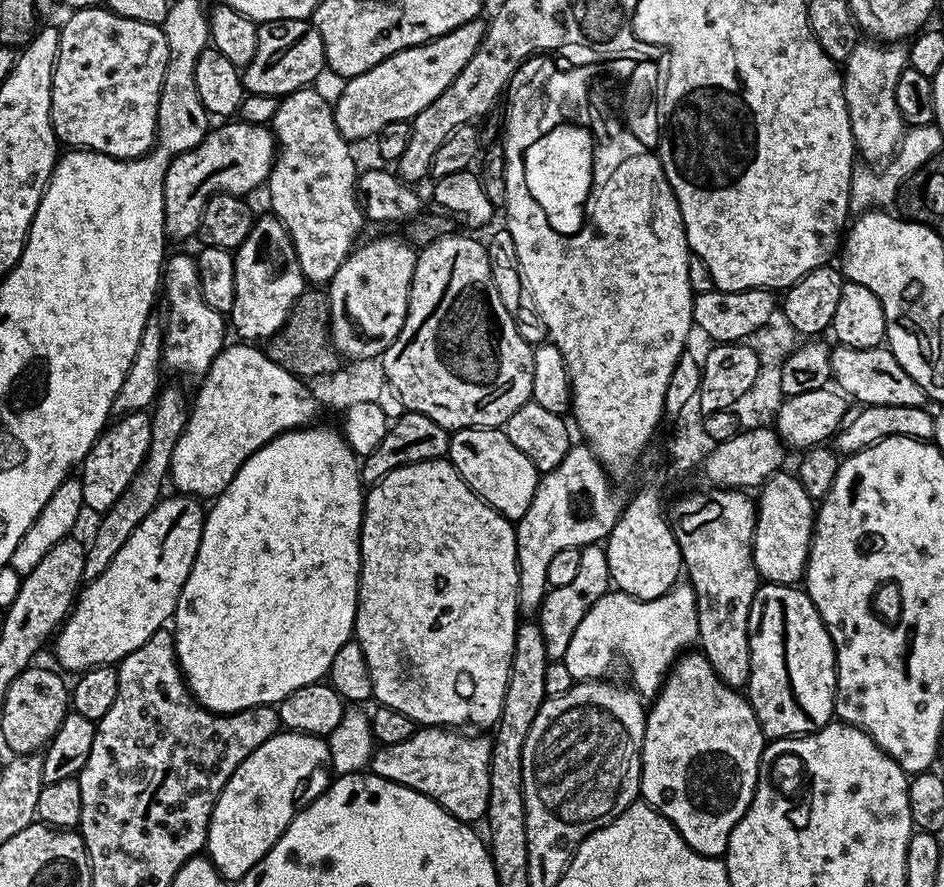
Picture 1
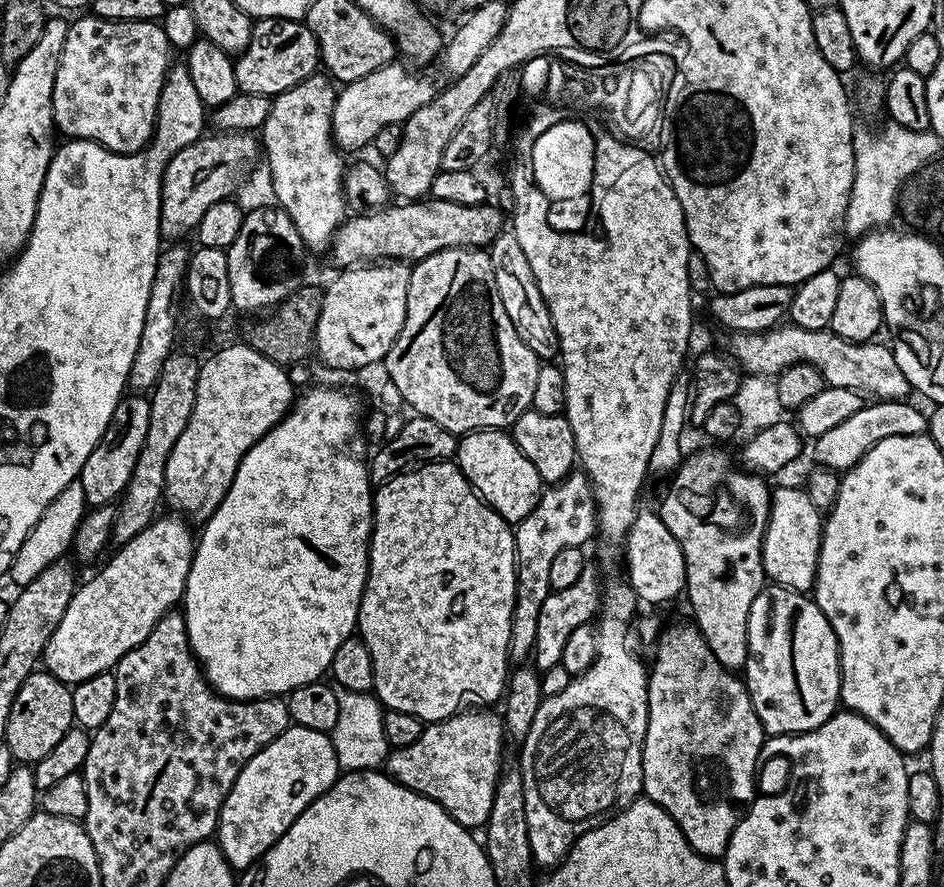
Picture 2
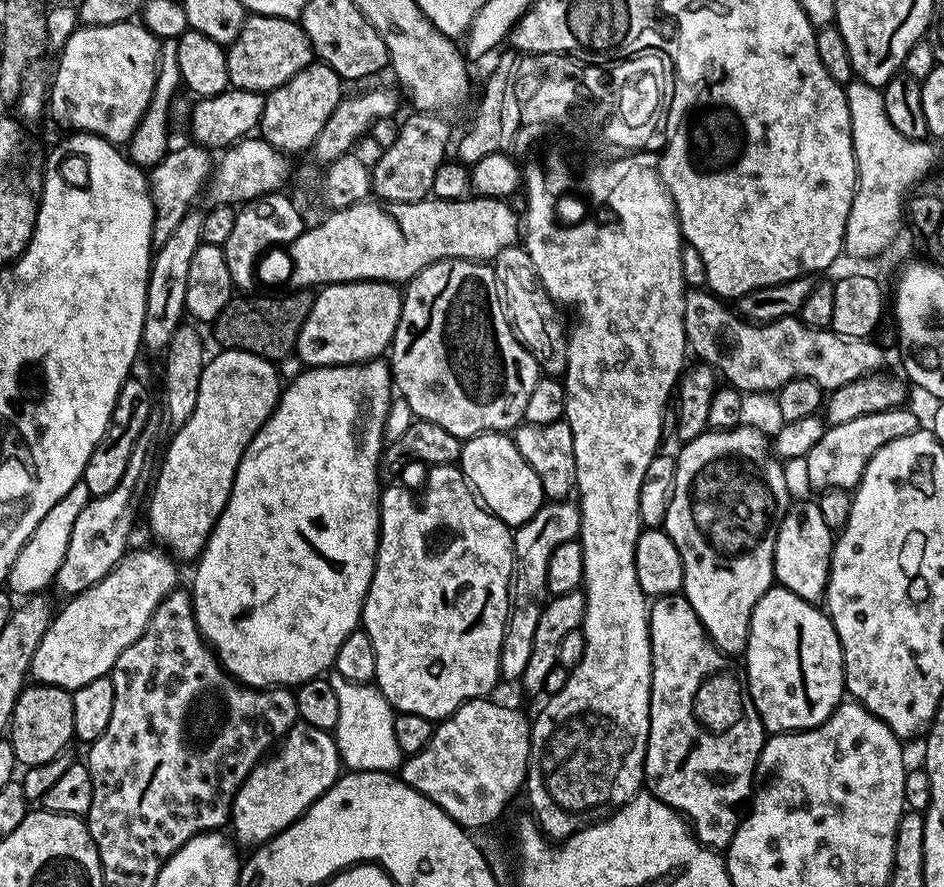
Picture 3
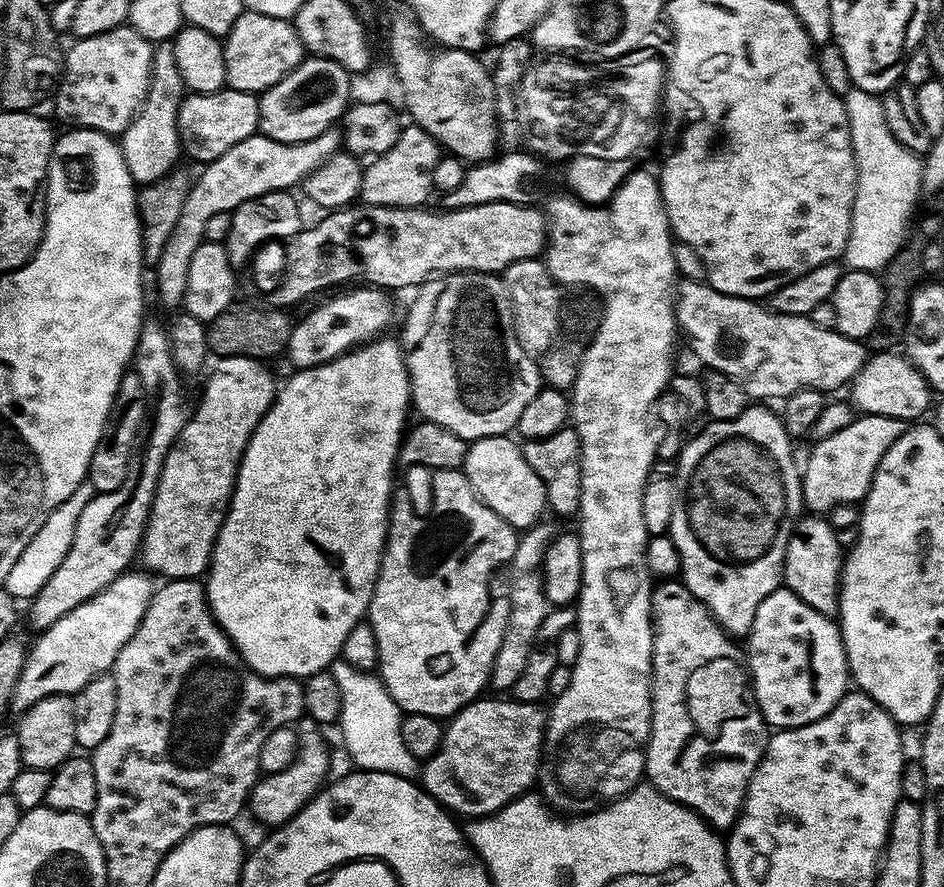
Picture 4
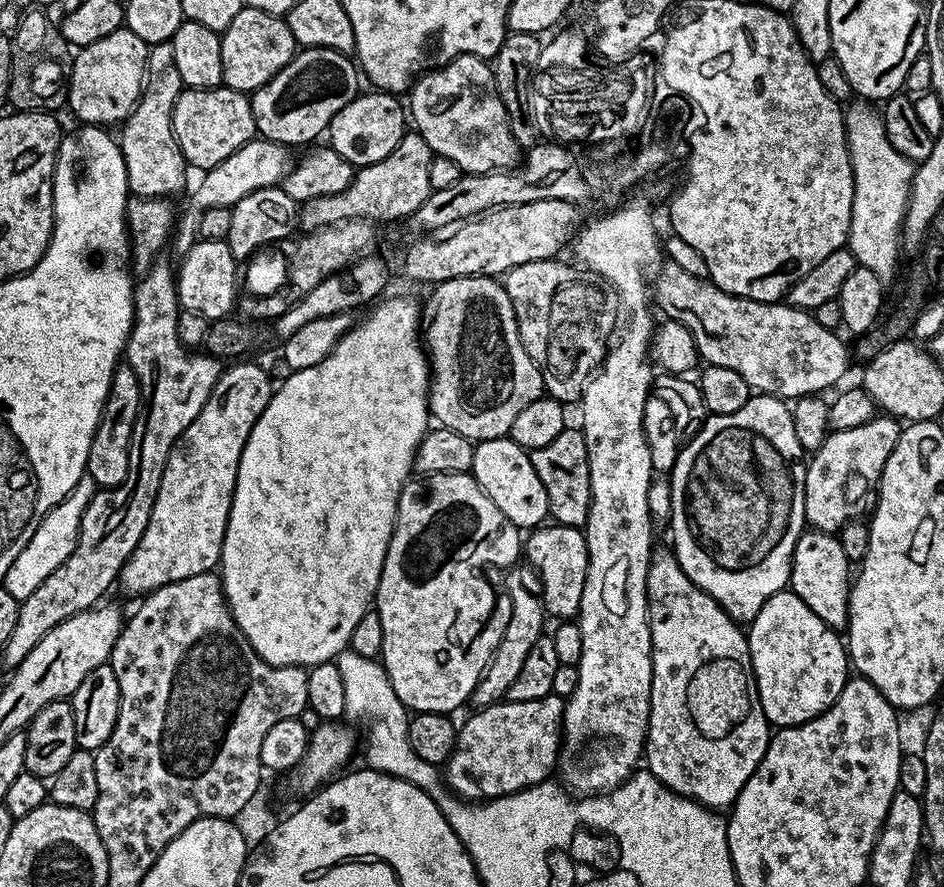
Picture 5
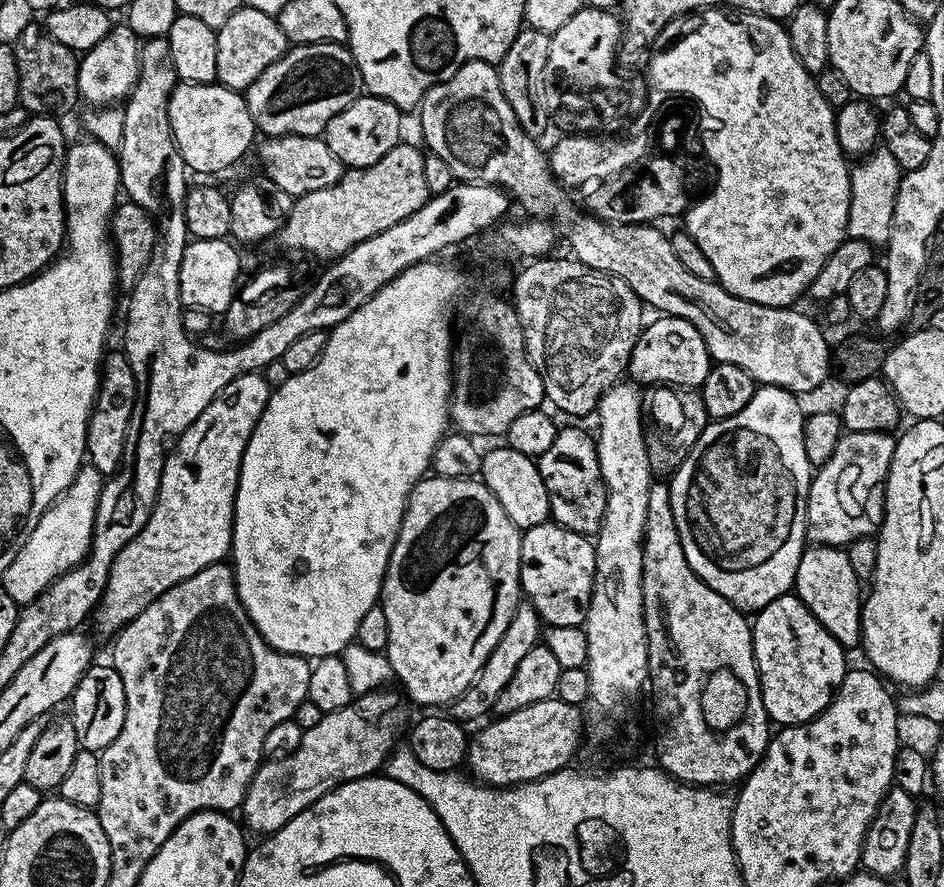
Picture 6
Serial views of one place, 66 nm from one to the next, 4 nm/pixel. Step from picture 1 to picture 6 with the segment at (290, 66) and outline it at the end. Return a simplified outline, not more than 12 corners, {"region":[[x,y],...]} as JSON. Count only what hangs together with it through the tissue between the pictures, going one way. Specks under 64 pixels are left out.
{"region":[[242,6],[216,33],[216,79],[246,90],[290,47],[271,12]]}

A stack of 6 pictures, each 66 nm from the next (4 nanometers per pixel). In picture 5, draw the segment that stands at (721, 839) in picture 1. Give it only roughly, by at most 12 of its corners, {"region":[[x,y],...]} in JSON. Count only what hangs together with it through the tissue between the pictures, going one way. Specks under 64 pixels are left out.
{"region":[[653,547],[647,771],[731,809],[766,754],[745,629]]}

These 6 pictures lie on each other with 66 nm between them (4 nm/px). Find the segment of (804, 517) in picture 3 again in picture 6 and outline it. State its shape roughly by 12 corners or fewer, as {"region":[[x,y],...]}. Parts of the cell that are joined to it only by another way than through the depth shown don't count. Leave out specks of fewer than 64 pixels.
{"region":[[805,547],[795,595],[845,648],[862,641],[862,582],[844,548]]}

